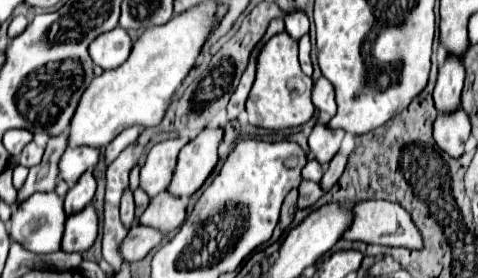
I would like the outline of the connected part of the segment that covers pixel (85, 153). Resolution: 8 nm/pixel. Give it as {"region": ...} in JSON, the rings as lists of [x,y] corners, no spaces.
{"region":[[[68,147],[60,159],[60,177],[72,187],[84,171],[92,171],[100,161],[100,151],[94,147]]]}

